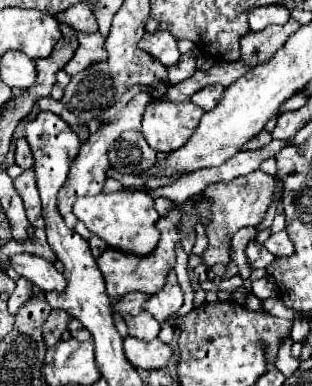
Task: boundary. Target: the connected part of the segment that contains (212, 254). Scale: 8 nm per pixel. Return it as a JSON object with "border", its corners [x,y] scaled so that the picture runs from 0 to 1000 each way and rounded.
{"border":[[[811,440],[804,451],[766,456],[740,472],[676,477],[657,490],[657,513],[676,518],[676,575],[657,585],[670,637],[644,658],[644,674],[657,689],[683,689],[696,679],[708,679],[708,684],[740,679],[734,642],[740,642],[747,606],[772,591],[811,591],[811,585],[837,580],[837,570],[843,570],[843,560],[869,528],[875,492],[881,492],[875,456],[862,456],[837,440]]]}

